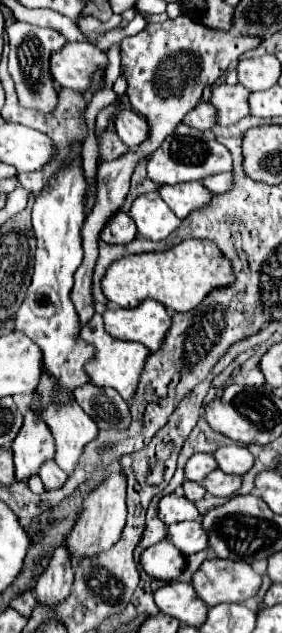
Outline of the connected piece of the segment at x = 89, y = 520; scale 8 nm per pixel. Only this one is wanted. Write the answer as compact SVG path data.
M121 469L121 471L109 473L83 499L81 511L77 513L77 521L75 521L69 537L67 537L67 547L71 551L71 557L81 559L81 557L95 555L95 553L99 553L103 549L109 549L121 537L125 517L127 517L127 509L125 509L125 473Z

